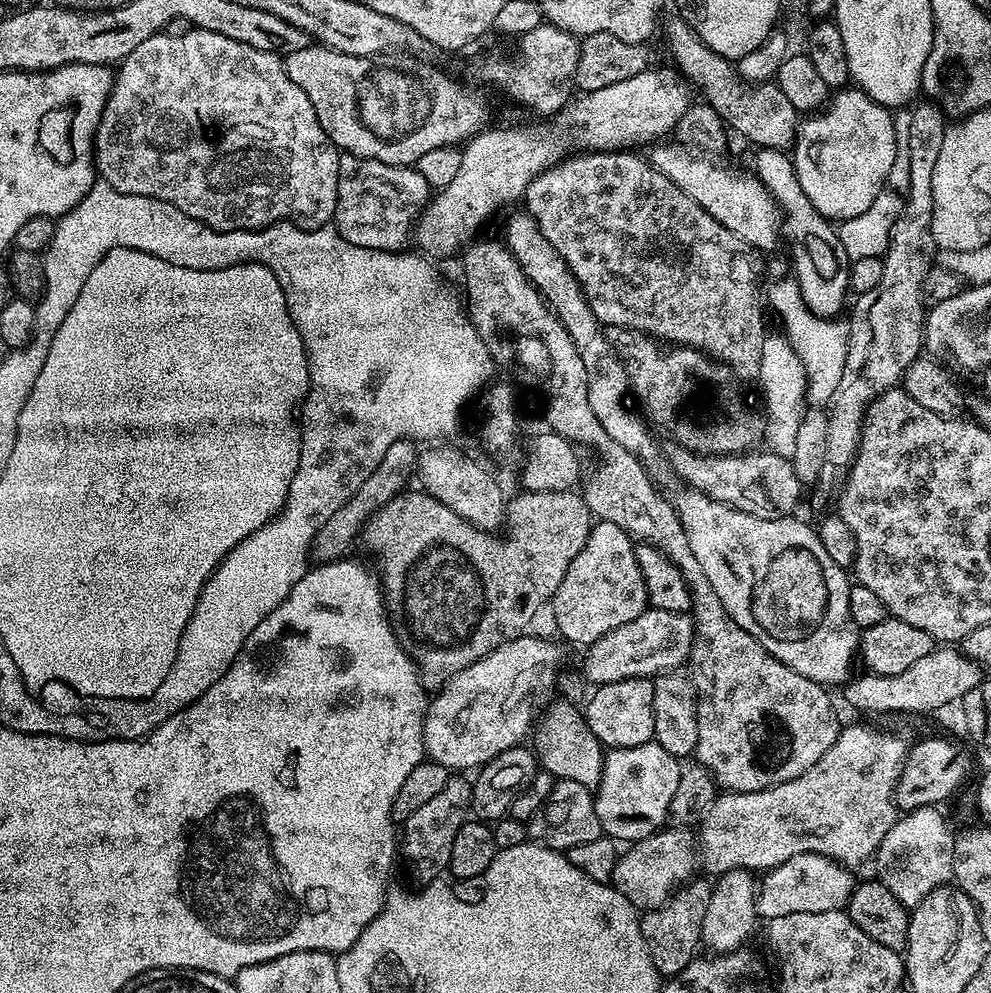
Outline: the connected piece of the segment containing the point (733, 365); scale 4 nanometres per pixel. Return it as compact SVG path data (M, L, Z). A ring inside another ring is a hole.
M595 150L589 151L587 154L580 154L584 156L575 156L575 154L569 155L567 158L560 161L559 164L554 165L552 168L547 168L542 174L538 174L538 178L534 178L534 182L530 182L530 186L524 191L522 197L523 207L526 209L528 215L534 218L534 222L538 226L538 230L542 232L546 238L546 242L550 242L550 246L554 246L554 250L558 250L558 254L561 258L568 263L571 268L574 278L579 282L580 289L584 292L584 297L588 300L590 310L596 315L597 320L601 325L611 326L614 328L629 328L630 330L638 330L643 332L647 336L655 337L657 341L665 342L669 340L669 345L683 346L685 348L694 348L700 352L706 354L714 354L715 356L722 356L725 366L731 369L737 370L738 373L748 376L759 374L759 364L762 358L763 342L766 337L766 330L764 330L764 316L760 313L760 300L762 304L762 296L756 293L756 287L760 284L760 260L755 248L752 248L746 242L742 242L742 238L738 238L730 230L726 230L726 226L722 226L717 222L714 217L705 208L698 206L698 202L694 202L694 198L690 198L690 194L686 194L682 190L678 190L678 186L674 186L674 182L670 182L670 178L666 178L666 174L662 174L655 168L654 165L649 164L647 159L643 155L634 156L630 150L609 150L606 152L598 152Z

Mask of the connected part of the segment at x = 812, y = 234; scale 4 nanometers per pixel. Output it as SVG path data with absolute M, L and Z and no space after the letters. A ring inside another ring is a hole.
M761 148L755 153L756 168L754 174L766 186L766 190L776 199L782 217L782 236L788 240L792 251L792 268L794 279L800 286L801 296L814 315L827 318L839 317L844 308L844 299L850 296L848 287L849 259L840 241L837 229L825 216L818 214L810 206L810 198L802 194L798 183L796 168L783 151L774 148Z

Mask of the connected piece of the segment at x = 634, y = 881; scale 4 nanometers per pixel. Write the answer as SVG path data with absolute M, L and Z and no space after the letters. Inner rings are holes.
M668 826L646 840L637 840L619 853L612 871L611 885L638 910L660 908L677 888L688 883L698 872L698 840L687 827Z

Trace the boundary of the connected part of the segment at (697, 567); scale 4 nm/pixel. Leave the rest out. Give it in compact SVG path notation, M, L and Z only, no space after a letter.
M552 420L547 427L553 424L556 424L556 433L562 439L596 448L601 462L604 463L600 468L600 476L594 477L582 488L584 501L593 517L622 526L622 530L626 530L633 541L647 542L655 548L661 548L670 558L670 562L680 568L682 578L692 591L690 615L694 621L695 639L692 641L690 675L696 686L698 742L694 756L695 759L700 759L697 760L699 767L707 770L717 785L729 792L757 792L763 788L773 788L775 784L793 780L810 770L810 766L814 766L814 762L818 762L818 758L822 758L822 754L826 754L826 750L834 746L842 727L842 721L836 717L836 708L828 697L829 689L825 685L810 682L810 678L802 678L802 674L778 662L778 658L771 656L753 636L742 630L742 626L738 626L738 622L734 622L734 618L730 618L718 594L714 594L710 578L706 578L706 573L702 571L702 562L698 562L698 558L694 558L694 550L690 550L686 530L678 518L675 503L669 497L667 500L652 485L652 480L644 469L647 467L639 456L618 446L618 442L614 442L610 434L606 434L602 422L598 420Z

